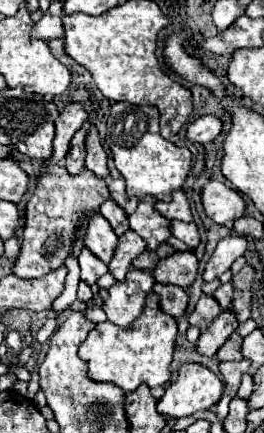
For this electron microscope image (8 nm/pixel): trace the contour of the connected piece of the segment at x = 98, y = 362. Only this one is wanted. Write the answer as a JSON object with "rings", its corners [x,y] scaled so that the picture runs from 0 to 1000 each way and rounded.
{"rings":[[[598,681],[553,686],[538,732],[485,755],[447,755],[417,741],[371,746],[333,783],[303,797],[303,824],[333,834],[333,871],[356,880],[409,880],[462,894],[477,908],[523,898],[530,885],[561,894],[629,889],[644,880],[644,838],[667,801],[667,737],[614,723],[598,709]]]}

